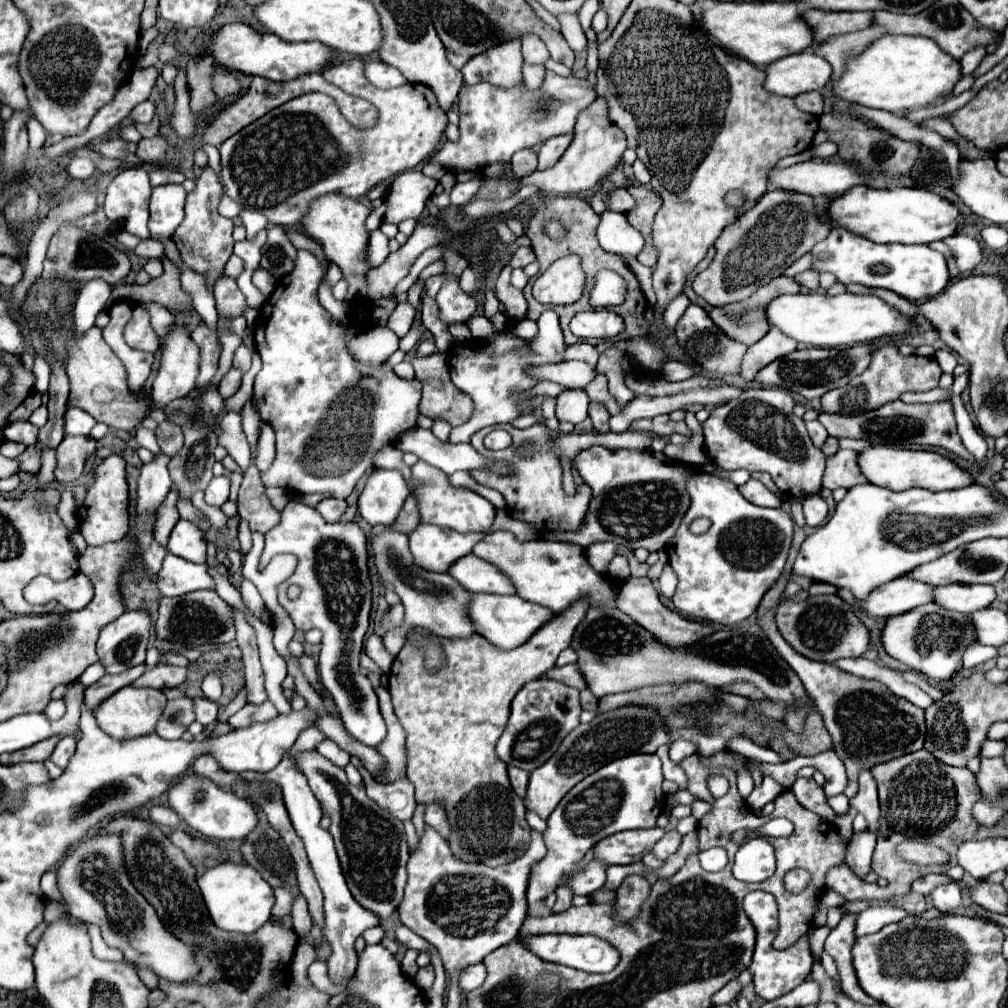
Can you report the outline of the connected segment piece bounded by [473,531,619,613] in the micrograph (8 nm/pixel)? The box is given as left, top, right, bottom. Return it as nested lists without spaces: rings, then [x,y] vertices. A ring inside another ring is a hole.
[[[493,531],[473,547],[473,555],[493,563],[503,575],[507,575],[521,599],[549,607],[551,611],[565,611],[571,603],[585,595],[591,597],[591,605],[615,607],[619,583],[611,585],[609,579],[605,581],[603,575],[597,575],[587,563],[585,551],[579,545],[551,539],[521,543],[511,531]]]

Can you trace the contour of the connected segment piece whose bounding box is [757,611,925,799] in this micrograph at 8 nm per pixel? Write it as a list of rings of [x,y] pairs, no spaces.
[[[769,611],[757,623],[763,627],[763,631],[767,633],[769,641],[779,651],[779,655],[791,665],[791,669],[803,681],[805,691],[813,701],[813,707],[823,717],[825,729],[829,731],[833,739],[833,751],[839,755],[839,759],[845,763],[845,769],[847,769],[849,783],[847,783],[845,795],[849,799],[855,797],[857,793],[857,775],[863,769],[873,769],[879,763],[923,749],[923,741],[925,741],[923,709],[915,707],[907,699],[893,695],[879,681],[861,679],[837,667],[831,667],[829,663],[801,657],[777,631],[775,613]]]

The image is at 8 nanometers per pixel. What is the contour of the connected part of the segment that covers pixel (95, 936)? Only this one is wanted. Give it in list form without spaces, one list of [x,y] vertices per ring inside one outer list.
[[[89,925],[89,937],[93,941],[93,953],[103,959],[103,961],[121,961],[123,955],[121,951],[117,949],[111,949],[105,945],[105,941],[101,939],[101,933],[99,933],[99,927],[97,925]]]

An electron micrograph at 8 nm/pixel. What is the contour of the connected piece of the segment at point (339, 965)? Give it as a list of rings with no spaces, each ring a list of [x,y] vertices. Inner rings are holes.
[[[283,757],[283,761],[269,773],[237,773],[245,781],[255,781],[255,779],[261,779],[261,781],[271,781],[271,783],[277,783],[281,787],[281,793],[283,793],[283,801],[285,801],[285,809],[289,813],[289,819],[297,831],[297,835],[301,837],[303,845],[305,845],[305,851],[309,855],[309,861],[311,861],[311,867],[315,871],[315,877],[319,881],[319,887],[323,891],[323,897],[325,897],[325,937],[333,949],[333,955],[329,957],[327,961],[327,967],[329,967],[329,979],[335,981],[335,983],[341,983],[349,977],[353,977],[355,969],[357,969],[357,953],[355,953],[355,939],[367,929],[367,927],[373,927],[373,925],[379,925],[379,919],[371,913],[371,911],[365,911],[365,907],[361,907],[347,883],[345,883],[345,877],[341,873],[341,867],[339,867],[339,859],[337,859],[337,853],[335,853],[335,845],[333,845],[333,837],[329,835],[327,829],[323,829],[319,825],[323,813],[321,813],[321,807],[319,807],[319,801],[315,799],[315,795],[311,793],[309,785],[307,785],[307,779],[293,767],[291,759]]]

